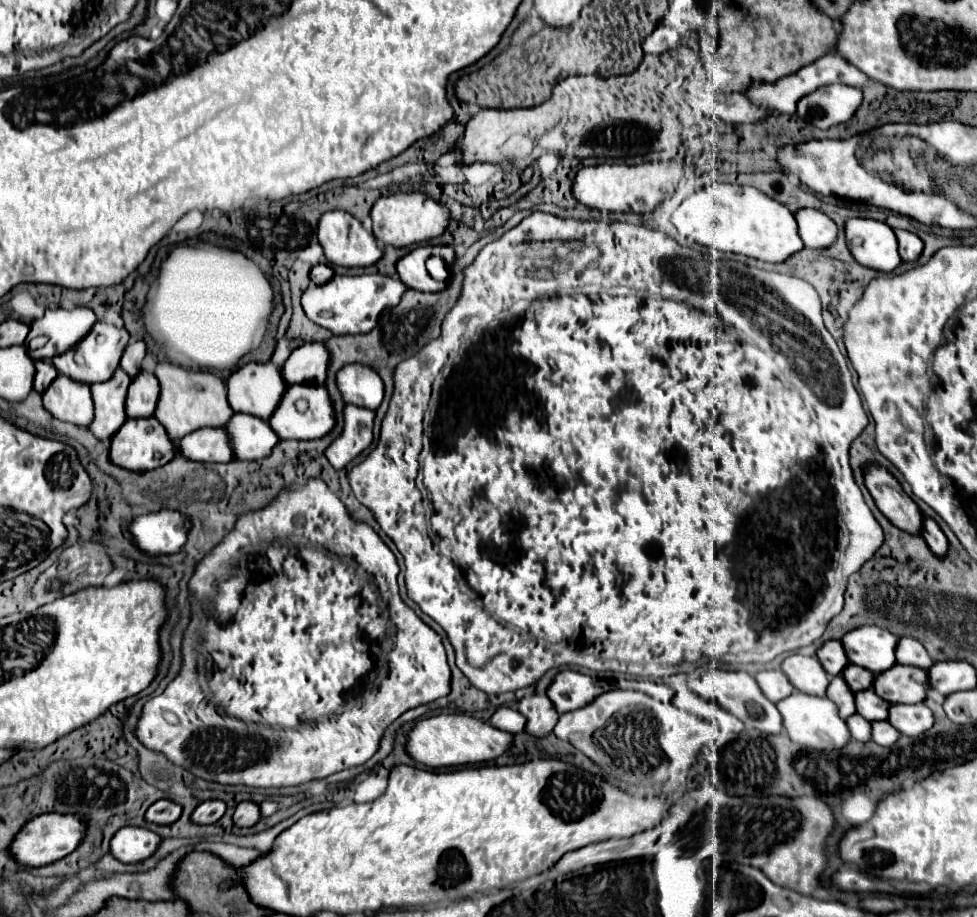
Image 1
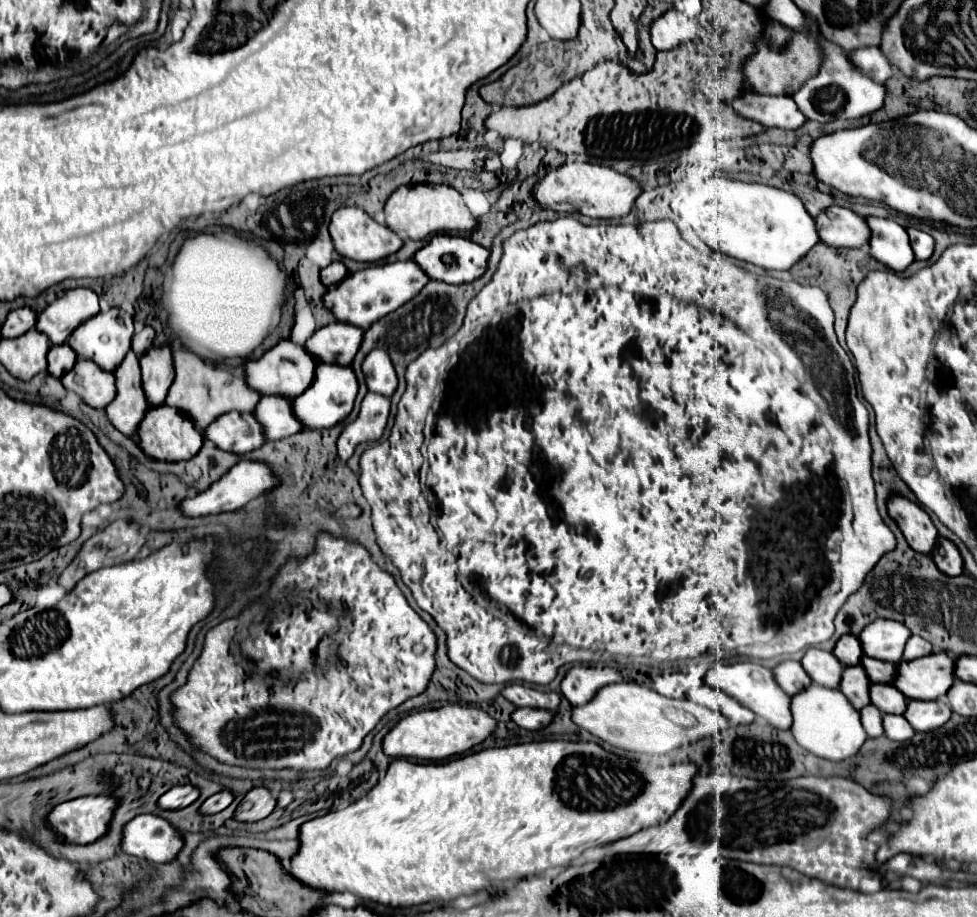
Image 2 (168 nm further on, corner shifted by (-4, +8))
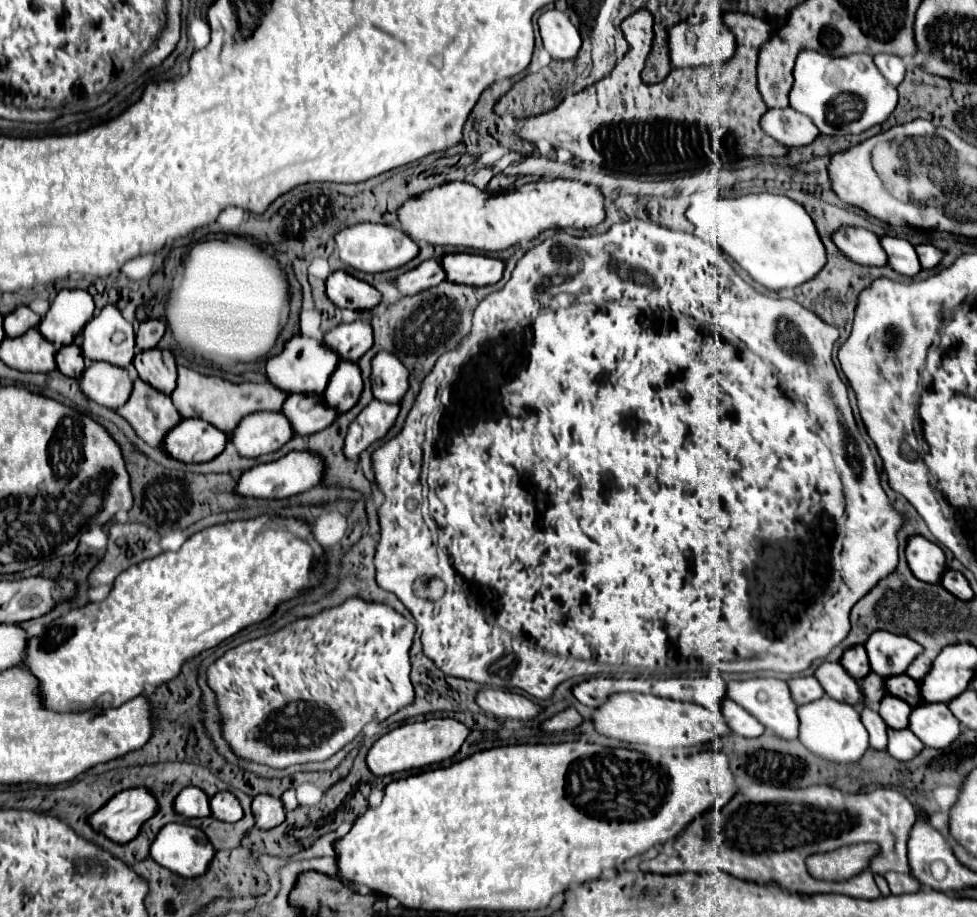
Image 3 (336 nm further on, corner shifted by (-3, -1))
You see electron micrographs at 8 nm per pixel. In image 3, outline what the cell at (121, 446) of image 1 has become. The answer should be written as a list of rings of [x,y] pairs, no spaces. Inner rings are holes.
[[[183,418],[163,438],[163,452],[179,462],[199,464],[223,452],[227,434],[211,428],[205,420]]]

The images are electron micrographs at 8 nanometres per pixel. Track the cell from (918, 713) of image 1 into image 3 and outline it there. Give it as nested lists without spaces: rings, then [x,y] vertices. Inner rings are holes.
[[[919,704],[911,712],[909,730],[929,748],[945,748],[959,736],[959,720],[947,704]]]

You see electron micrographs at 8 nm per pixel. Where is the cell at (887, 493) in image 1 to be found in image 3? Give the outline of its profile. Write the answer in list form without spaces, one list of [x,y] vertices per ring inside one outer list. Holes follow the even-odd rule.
[[[923,536],[907,538],[907,562],[911,572],[923,582],[939,582],[945,570],[945,552]]]

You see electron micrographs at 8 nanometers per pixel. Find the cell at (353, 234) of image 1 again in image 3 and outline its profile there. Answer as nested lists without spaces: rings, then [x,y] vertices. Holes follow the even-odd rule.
[[[361,222],[361,224],[353,224],[349,228],[339,230],[335,234],[335,244],[339,250],[341,262],[345,262],[347,266],[351,266],[355,270],[371,272],[371,274],[395,270],[395,268],[407,264],[409,260],[413,260],[419,252],[415,242],[409,240],[409,236],[405,236],[401,230],[395,230],[385,224],[371,224],[371,222]]]

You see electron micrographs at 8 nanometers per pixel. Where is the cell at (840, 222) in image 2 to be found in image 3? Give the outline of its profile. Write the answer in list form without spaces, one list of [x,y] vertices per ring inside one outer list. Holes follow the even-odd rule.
[[[841,226],[833,234],[835,246],[853,262],[861,266],[885,266],[887,256],[879,244],[879,236],[865,228]]]

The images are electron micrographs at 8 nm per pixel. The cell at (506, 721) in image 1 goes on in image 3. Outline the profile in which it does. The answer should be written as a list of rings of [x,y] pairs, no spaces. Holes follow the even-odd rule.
[[[565,708],[565,710],[557,712],[555,716],[543,720],[539,728],[543,732],[563,732],[563,730],[571,730],[571,728],[579,726],[581,720],[583,720],[583,716],[575,708]]]

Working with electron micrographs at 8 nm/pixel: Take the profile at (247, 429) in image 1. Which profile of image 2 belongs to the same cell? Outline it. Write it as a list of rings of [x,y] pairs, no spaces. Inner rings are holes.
[[[264,395],[254,409],[254,415],[264,425],[266,441],[278,441],[304,429],[292,411],[292,401],[282,395]]]

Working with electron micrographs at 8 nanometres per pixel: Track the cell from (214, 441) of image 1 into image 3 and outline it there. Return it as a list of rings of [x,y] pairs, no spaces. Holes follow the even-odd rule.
[[[255,412],[245,416],[229,434],[229,442],[239,456],[257,458],[279,450],[293,438],[291,426],[281,412]]]

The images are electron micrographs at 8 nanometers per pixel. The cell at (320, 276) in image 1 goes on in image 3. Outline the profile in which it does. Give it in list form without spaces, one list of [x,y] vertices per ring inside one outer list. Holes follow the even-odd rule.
[[[333,272],[327,278],[327,296],[339,308],[349,310],[375,308],[381,302],[381,294],[373,286],[357,280],[347,272]]]

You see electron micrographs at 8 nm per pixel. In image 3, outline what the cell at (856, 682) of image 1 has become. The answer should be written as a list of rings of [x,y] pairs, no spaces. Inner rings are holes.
[[[905,674],[885,678],[885,688],[887,688],[887,692],[889,692],[891,696],[897,696],[897,698],[905,700],[905,702],[911,704],[911,706],[921,704],[919,684],[917,684],[915,680],[911,680],[909,676],[905,676]]]

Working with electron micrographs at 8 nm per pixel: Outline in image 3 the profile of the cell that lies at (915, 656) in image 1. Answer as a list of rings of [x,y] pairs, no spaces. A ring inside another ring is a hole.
[[[919,654],[911,664],[909,664],[909,668],[907,668],[907,676],[911,676],[913,680],[923,680],[923,676],[929,672],[929,668],[931,668],[931,660],[925,656],[925,654]]]

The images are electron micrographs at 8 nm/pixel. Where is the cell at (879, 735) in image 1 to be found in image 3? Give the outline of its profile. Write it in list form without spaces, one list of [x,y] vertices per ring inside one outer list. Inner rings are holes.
[[[889,728],[887,736],[889,736],[887,752],[897,760],[911,760],[911,756],[923,750],[923,742],[909,728],[903,728],[903,730]]]

